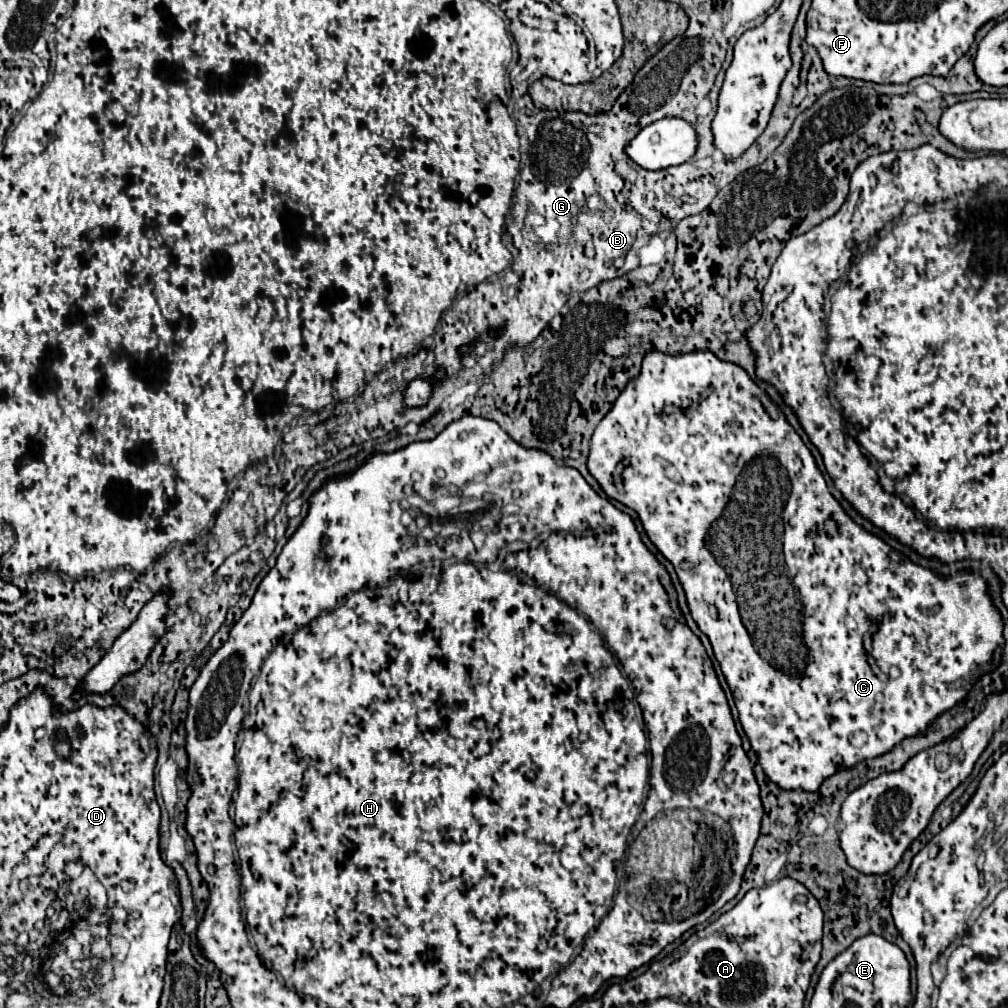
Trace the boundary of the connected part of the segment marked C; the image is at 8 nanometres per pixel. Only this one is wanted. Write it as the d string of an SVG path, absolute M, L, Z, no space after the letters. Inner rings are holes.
M650 352L644 358L640 376L626 386L612 410L596 426L590 440L588 470L610 498L636 510L648 538L672 562L686 592L690 614L710 638L716 660L732 690L740 724L766 776L784 790L800 788L816 792L822 780L834 772L866 758L882 756L902 738L924 732L944 710L964 700L970 684L980 674L992 670L992 658L994 666L1000 664L1004 648L1002 620L986 594L982 576L960 572L952 578L938 578L842 514L840 504L828 492L814 456L784 416L772 420L766 414L760 404L762 394L740 366L722 362L712 352L680 356ZM666 466L674 466L674 476L666 474ZM722 510L772 512L776 520L784 512L784 560L800 598L804 598L802 628L808 648L804 668L776 668L754 650L752 638L740 620L728 574L706 548L706 532L720 518ZM868 618L878 624L872 638L874 666L864 650L864 636L872 628ZM890 666L900 668L898 678L888 676ZM858 730L868 736L860 748L848 742L848 736Z

